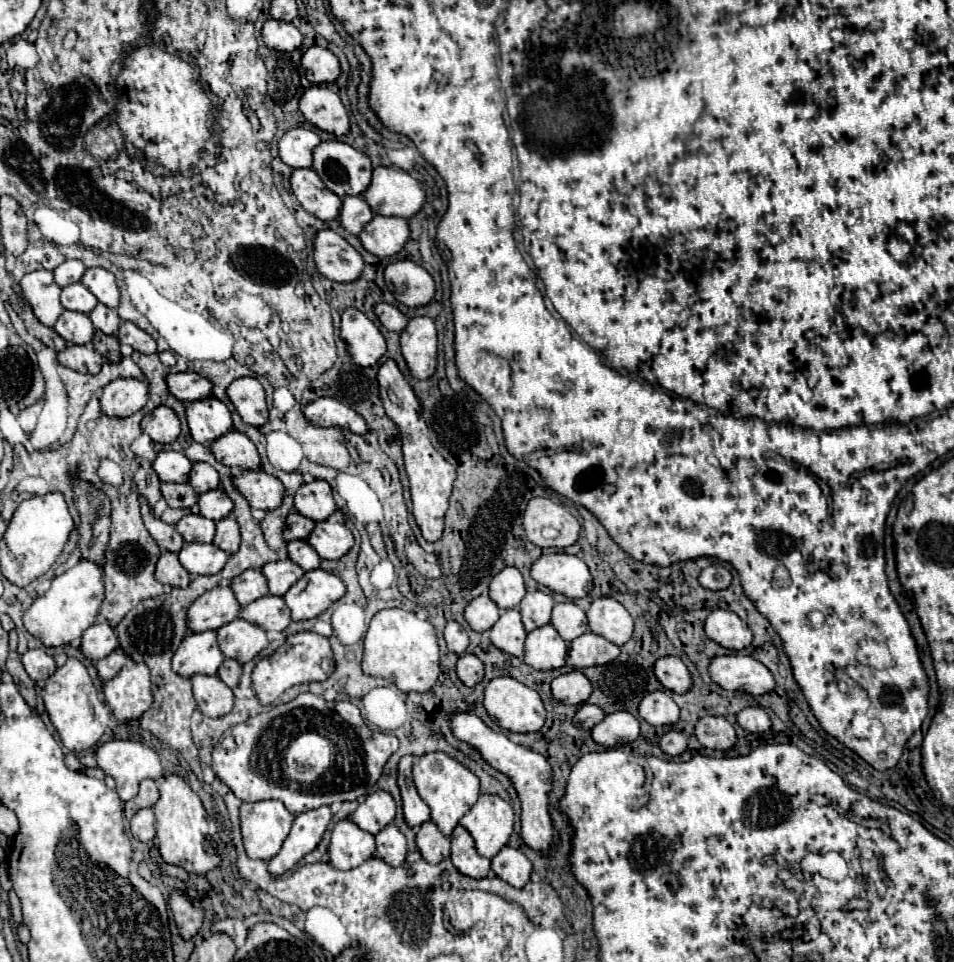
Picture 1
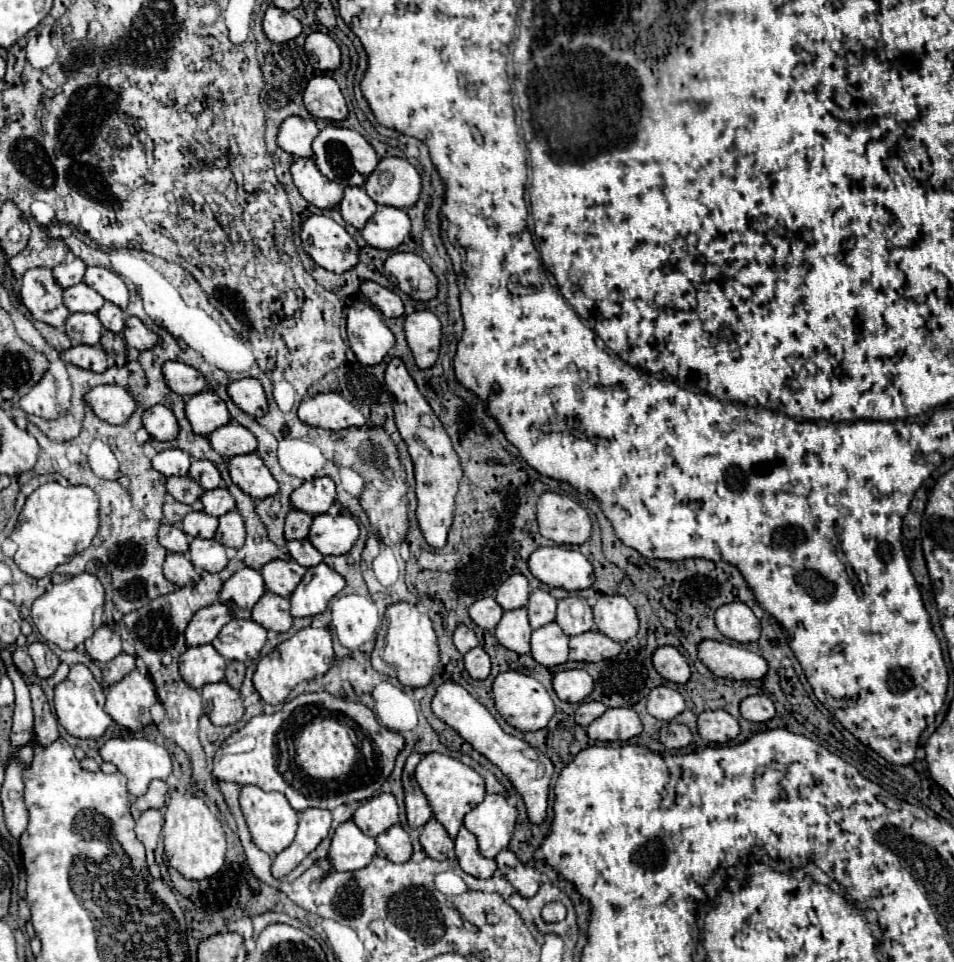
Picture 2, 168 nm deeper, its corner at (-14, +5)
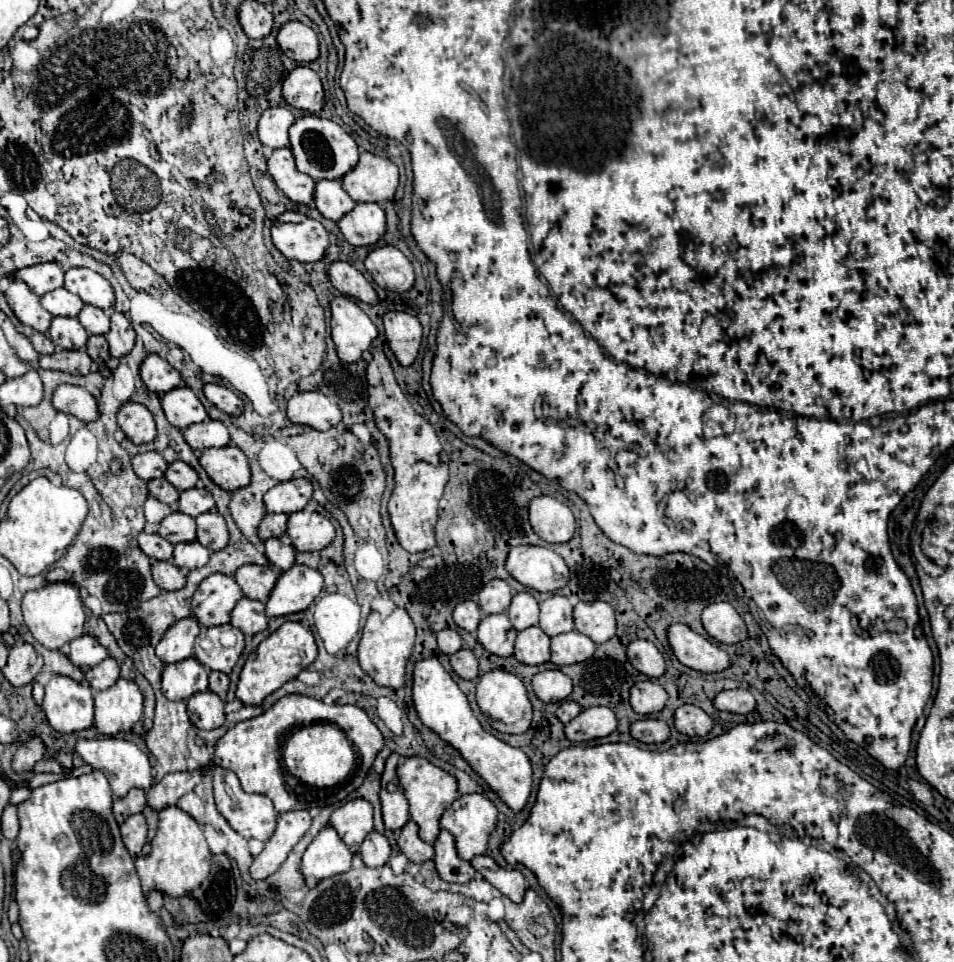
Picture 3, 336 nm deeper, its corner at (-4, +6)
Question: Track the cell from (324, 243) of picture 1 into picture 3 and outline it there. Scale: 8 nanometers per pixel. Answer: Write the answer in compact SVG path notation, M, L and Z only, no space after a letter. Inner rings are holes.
M299 212L281 214L271 226L271 240L287 260L299 262L321 260L329 246L323 224Z

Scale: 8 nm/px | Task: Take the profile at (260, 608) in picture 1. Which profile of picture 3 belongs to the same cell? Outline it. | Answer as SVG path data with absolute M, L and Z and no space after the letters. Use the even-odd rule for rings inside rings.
M241 598L231 612L231 624L239 628L245 636L255 636L257 632L263 632L267 628L265 604L257 600Z

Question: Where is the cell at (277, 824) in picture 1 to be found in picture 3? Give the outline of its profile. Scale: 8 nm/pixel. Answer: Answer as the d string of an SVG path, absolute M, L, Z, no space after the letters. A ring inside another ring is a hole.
M215 766L213 770L213 792L215 792L215 806L221 812L221 816L229 822L229 826L241 834L243 838L257 838L257 840L269 840L271 834L275 832L277 824L277 812L273 808L273 802L267 796L261 794L247 794L243 792L237 776L221 766Z

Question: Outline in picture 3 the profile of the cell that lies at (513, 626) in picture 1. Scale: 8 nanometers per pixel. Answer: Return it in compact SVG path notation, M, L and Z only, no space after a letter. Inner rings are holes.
M503 612L485 616L477 628L477 642L495 656L511 656L515 638L517 632Z

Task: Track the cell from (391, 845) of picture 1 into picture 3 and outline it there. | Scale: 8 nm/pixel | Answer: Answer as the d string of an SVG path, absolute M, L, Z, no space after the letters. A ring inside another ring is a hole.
M371 832L359 846L359 856L365 862L365 866L369 868L377 868L387 864L389 856L391 856L391 846L387 842L387 838L379 832Z

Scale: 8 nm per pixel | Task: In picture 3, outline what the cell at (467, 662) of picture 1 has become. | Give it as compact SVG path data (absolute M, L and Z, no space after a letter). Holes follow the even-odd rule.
M459 650L449 658L451 658L451 668L457 676L461 676L463 680L477 678L477 658L473 656L471 650Z

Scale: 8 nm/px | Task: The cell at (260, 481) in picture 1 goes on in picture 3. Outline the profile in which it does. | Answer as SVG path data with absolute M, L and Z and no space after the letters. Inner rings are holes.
M233 444L225 448L205 448L199 456L199 464L207 476L227 492L249 484L249 462L245 454Z

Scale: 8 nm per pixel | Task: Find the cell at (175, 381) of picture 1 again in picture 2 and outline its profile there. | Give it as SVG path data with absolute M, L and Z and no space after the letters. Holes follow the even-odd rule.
M167 361L163 365L163 375L165 375L167 385L177 395L195 395L207 389L205 377L197 369L179 361Z

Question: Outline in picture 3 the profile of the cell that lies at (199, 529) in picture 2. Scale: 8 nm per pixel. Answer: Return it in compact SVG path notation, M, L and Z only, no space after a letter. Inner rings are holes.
M173 512L161 520L159 534L171 544L193 542L195 540L195 520L183 512Z

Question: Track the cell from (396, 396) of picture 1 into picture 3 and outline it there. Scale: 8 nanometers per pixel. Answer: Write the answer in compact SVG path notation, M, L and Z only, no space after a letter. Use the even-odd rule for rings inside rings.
M371 348L373 360L367 366L367 392L369 408L375 414L377 428L389 440L391 466L395 472L395 488L391 492L387 512L391 526L395 530L397 542L411 554L423 552L435 546L435 522L437 522L437 504L443 496L443 488L449 480L449 456L445 454L433 426L421 418L407 396L401 392L395 382L393 368L385 358L381 348Z

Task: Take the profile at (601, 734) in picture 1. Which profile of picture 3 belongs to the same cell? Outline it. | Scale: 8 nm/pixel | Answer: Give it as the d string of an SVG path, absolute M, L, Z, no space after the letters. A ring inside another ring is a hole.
M595 706L583 710L577 718L565 724L565 736L571 742L587 742L595 738L609 736L617 728L617 718L611 708Z

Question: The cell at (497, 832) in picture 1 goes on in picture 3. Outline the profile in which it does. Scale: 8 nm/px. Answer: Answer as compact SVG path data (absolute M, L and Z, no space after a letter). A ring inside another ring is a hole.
M483 794L459 796L441 816L439 826L453 834L463 860L485 854L489 834L497 824L497 808Z

